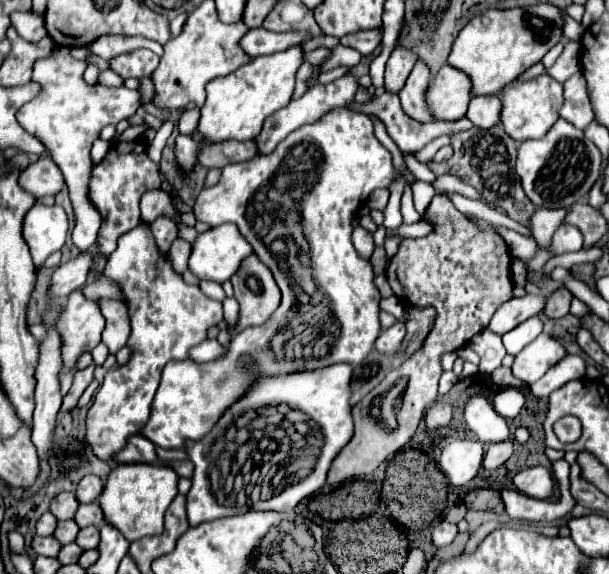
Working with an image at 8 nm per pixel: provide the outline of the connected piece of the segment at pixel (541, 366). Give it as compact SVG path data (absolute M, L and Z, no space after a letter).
M540 333L532 343L528 343L516 357L512 373L516 379L532 385L538 381L552 365L556 365L566 355L566 349L554 337Z

